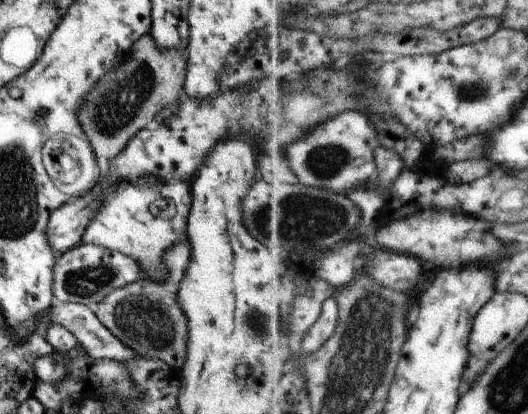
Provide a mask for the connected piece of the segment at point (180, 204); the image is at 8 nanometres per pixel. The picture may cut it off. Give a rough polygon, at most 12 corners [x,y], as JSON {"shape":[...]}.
{"shape":[[153,175],[103,189],[81,244],[163,282],[187,241],[191,192]]}

